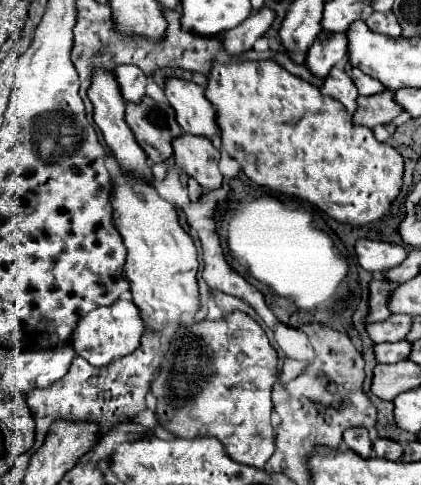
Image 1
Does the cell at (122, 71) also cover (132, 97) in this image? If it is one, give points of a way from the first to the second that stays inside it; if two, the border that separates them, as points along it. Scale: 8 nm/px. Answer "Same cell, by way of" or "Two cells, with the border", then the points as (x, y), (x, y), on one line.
Same cell, by way of (130, 91)

